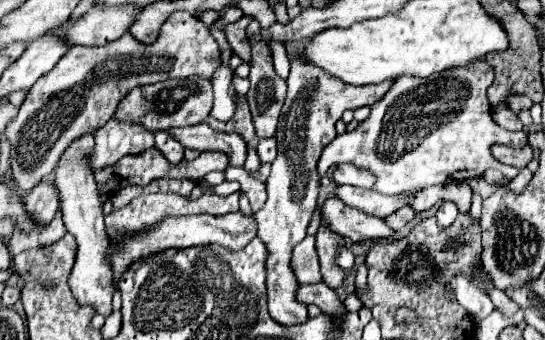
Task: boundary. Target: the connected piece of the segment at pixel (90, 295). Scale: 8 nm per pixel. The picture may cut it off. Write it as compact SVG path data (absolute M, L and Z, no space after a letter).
M94 131L78 137L72 145L64 151L56 167L56 187L60 191L62 201L62 221L78 241L78 255L76 265L70 275L72 293L80 305L92 305L100 315L108 317L112 313L112 261L106 257L108 237L104 227L104 213L102 203L98 197L94 173L92 173L92 151L94 151Z

